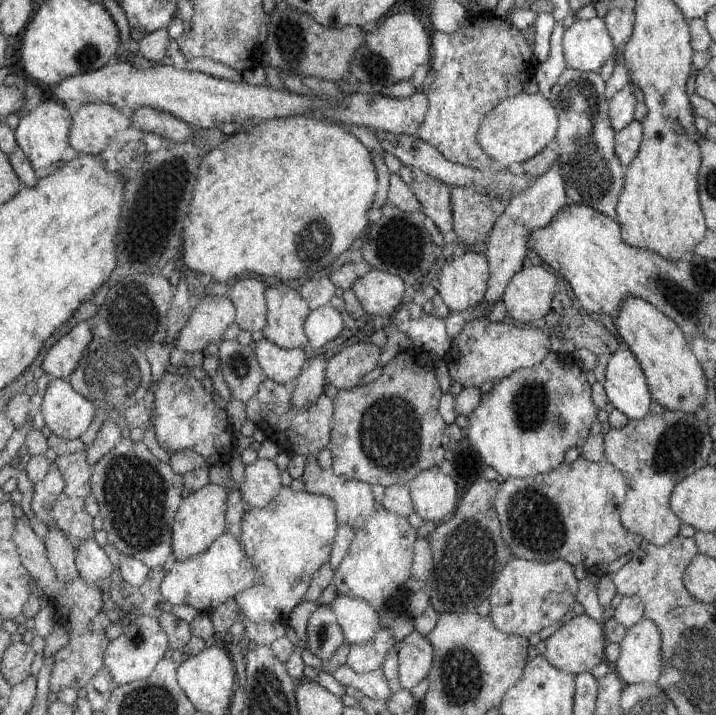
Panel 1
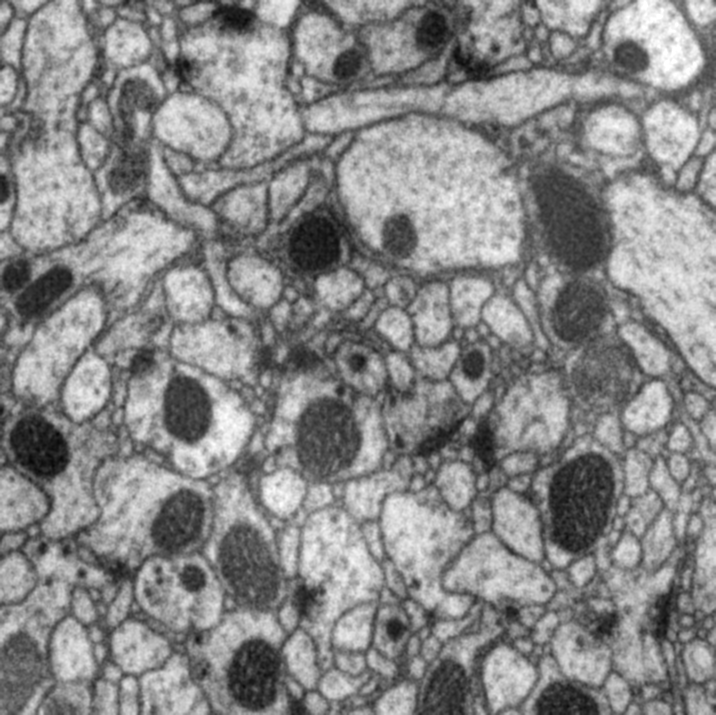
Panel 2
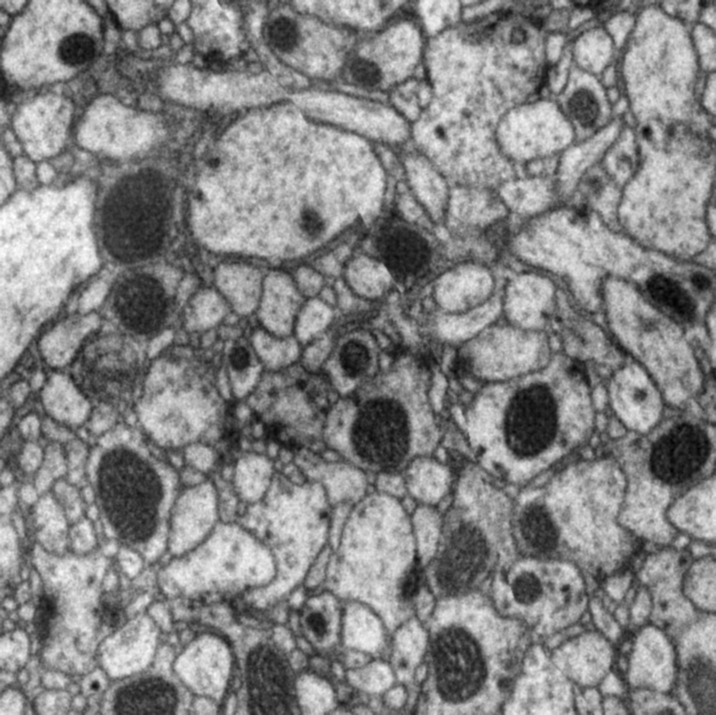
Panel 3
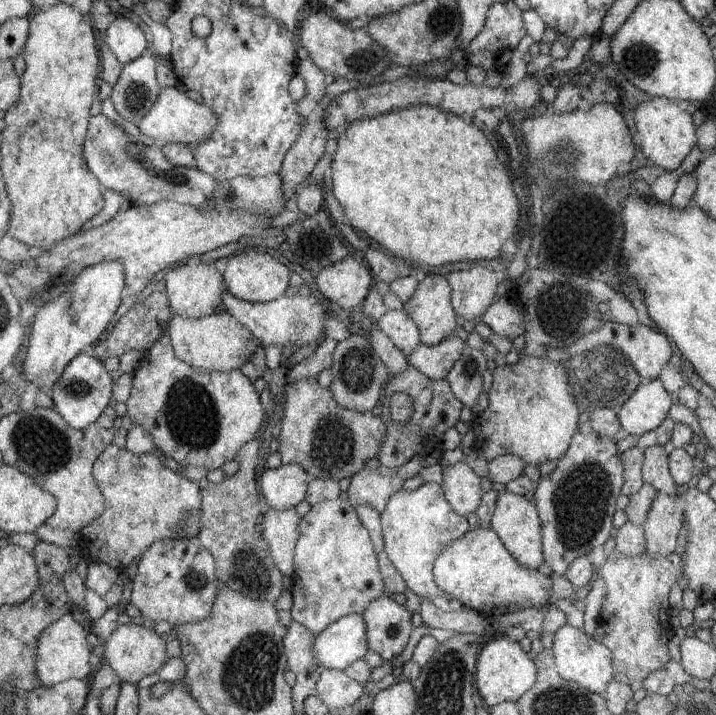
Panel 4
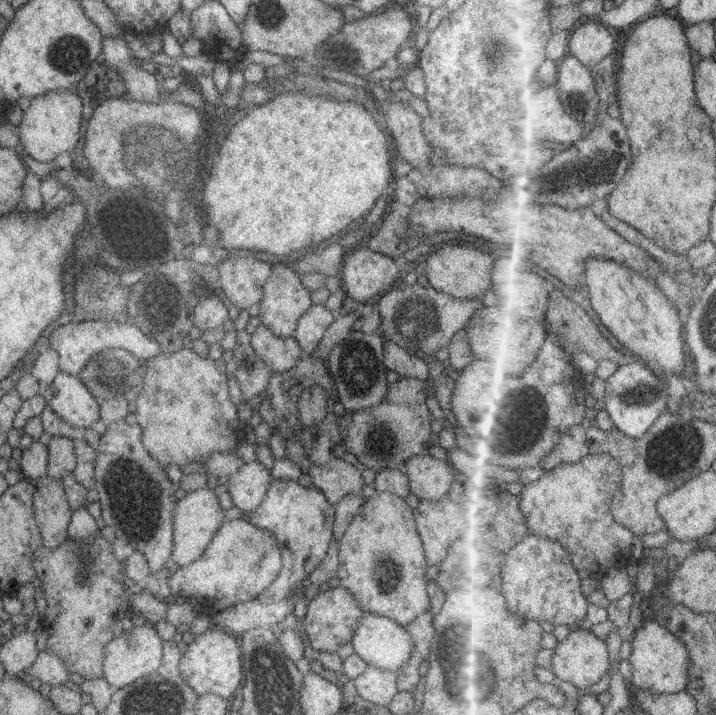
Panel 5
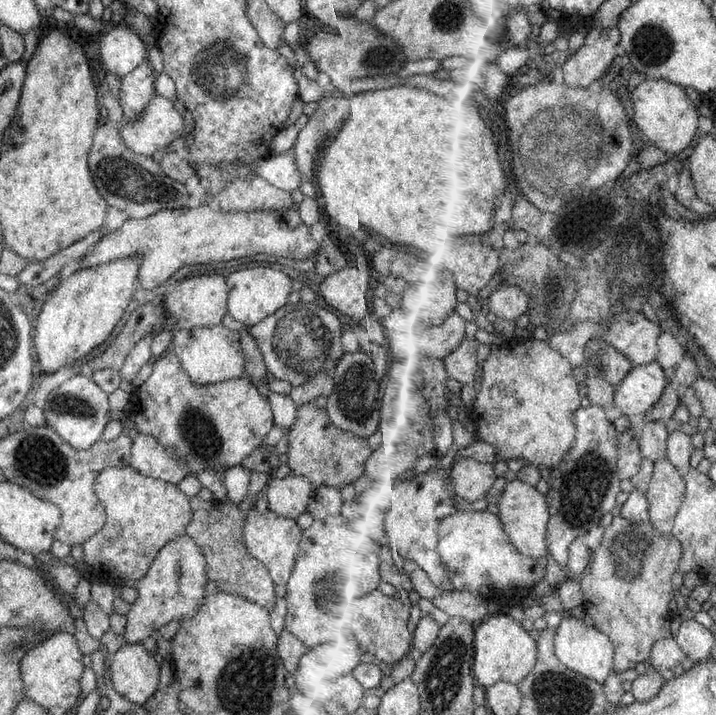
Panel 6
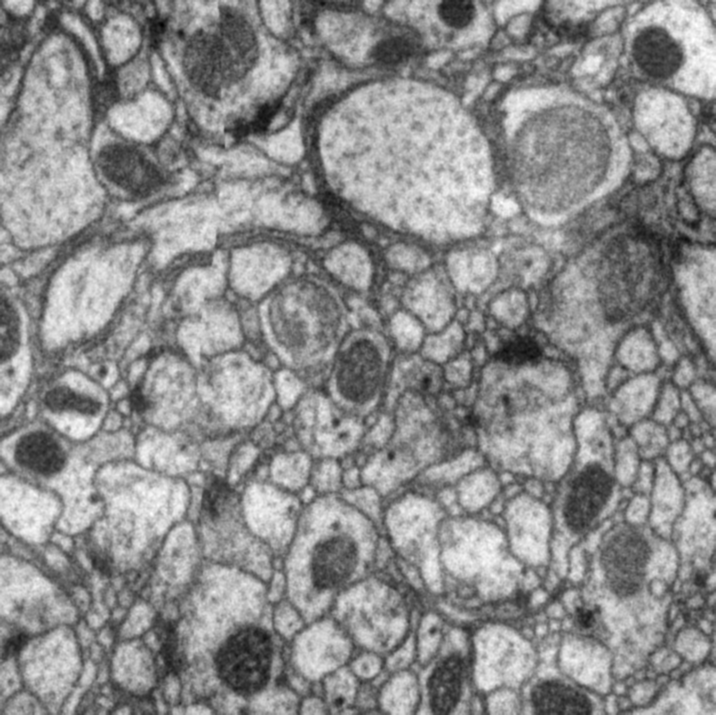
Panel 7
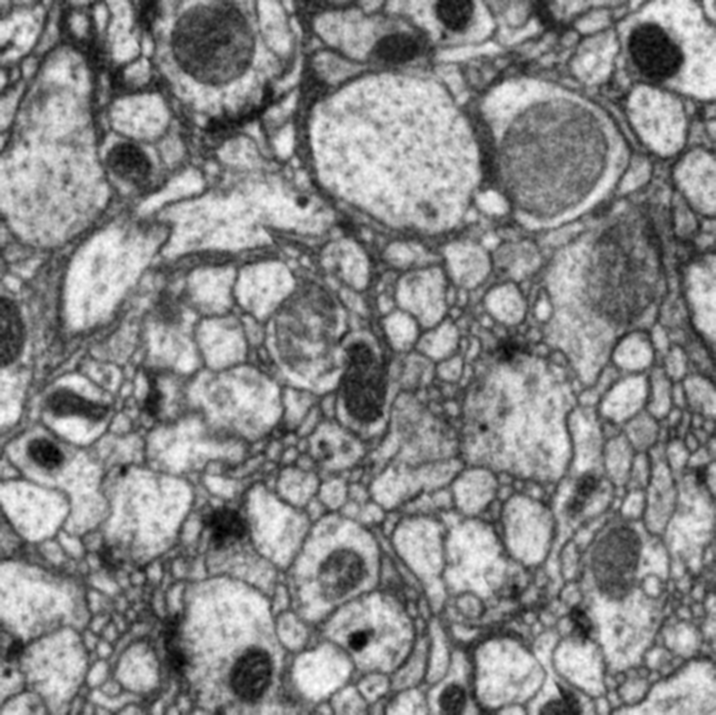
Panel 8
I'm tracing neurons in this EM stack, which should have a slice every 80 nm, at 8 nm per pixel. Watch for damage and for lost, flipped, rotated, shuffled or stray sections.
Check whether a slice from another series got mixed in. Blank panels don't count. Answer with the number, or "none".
none

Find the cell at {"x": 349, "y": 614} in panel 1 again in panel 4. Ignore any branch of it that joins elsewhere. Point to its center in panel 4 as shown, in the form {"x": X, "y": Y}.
{"x": 342, "y": 644}

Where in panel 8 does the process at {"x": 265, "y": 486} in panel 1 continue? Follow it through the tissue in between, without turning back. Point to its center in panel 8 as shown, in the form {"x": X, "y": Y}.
{"x": 472, "y": 492}

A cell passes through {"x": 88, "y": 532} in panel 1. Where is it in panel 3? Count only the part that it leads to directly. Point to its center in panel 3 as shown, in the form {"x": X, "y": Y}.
{"x": 69, "y": 497}

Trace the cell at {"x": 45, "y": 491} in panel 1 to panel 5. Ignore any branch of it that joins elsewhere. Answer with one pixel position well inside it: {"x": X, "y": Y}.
{"x": 61, "y": 453}

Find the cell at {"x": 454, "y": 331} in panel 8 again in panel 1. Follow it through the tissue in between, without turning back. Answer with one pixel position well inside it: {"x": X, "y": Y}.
{"x": 282, "y": 366}

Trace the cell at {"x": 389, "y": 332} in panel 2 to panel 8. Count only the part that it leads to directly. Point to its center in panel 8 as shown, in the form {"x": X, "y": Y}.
{"x": 402, "y": 330}

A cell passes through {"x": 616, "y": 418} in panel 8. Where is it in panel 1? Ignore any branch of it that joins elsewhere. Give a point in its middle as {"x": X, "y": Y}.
{"x": 66, "y": 414}

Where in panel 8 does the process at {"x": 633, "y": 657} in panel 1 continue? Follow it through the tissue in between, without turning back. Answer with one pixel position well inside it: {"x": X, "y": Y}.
{"x": 56, "y": 665}

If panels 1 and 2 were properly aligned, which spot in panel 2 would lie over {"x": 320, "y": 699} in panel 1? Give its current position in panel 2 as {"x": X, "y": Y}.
{"x": 395, "y": 699}

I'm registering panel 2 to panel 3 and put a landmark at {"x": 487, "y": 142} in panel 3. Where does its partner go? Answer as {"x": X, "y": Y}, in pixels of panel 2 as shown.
{"x": 232, "y": 133}

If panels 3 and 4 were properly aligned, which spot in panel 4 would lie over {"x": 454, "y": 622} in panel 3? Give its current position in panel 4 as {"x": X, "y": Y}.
{"x": 257, "y": 631}

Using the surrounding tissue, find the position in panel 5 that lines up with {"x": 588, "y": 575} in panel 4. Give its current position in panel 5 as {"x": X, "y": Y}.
{"x": 127, "y": 569}

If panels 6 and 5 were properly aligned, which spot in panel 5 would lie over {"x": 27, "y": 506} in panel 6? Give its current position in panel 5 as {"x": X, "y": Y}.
{"x": 688, "y": 496}

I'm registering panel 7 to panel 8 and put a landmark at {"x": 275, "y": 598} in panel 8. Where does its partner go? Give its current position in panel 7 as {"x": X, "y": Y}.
{"x": 269, "y": 580}

